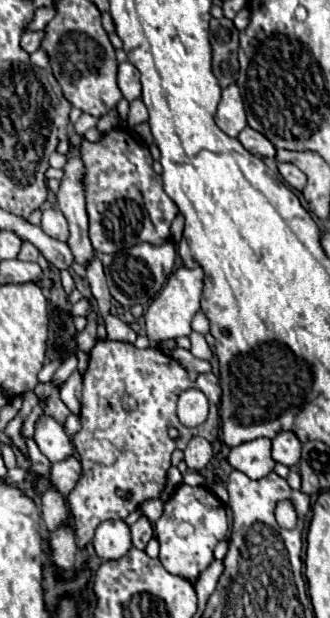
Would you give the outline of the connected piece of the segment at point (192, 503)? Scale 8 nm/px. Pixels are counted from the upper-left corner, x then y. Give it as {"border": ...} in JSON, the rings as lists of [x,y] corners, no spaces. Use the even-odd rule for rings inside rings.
{"border":[[[181,484],[175,494],[165,502],[163,516],[155,522],[155,536],[161,544],[159,560],[167,572],[177,574],[187,580],[195,580],[211,562],[213,562],[213,548],[219,540],[225,538],[229,528],[227,514],[223,504],[217,496],[213,496],[205,486],[187,486]],[[187,522],[191,526],[189,534],[179,534],[179,524]]]}

